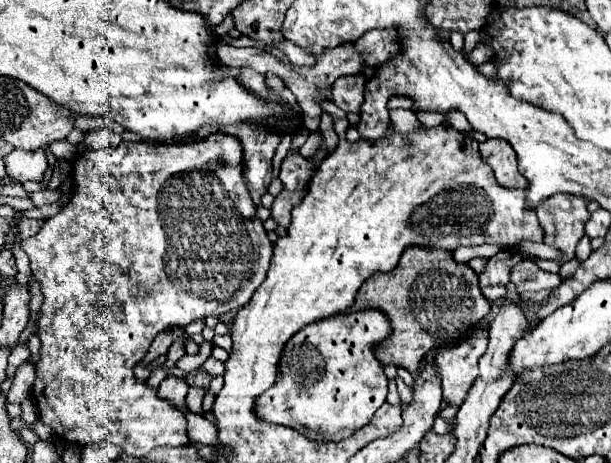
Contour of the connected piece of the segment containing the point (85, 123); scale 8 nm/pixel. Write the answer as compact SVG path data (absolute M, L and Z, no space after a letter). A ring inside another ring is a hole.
M76 117L76 127L82 131L96 131L96 129L110 129L114 133L124 133L126 129L120 127L118 123L114 123L108 117Z

